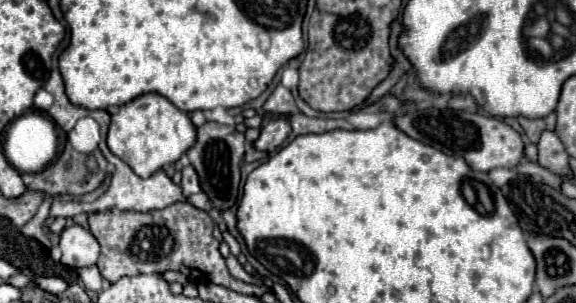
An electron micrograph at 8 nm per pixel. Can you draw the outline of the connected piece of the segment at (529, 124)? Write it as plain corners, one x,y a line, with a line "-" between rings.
550,113
550,115
544,117
544,119
526,119
526,117
520,117
518,121
520,121
520,125
522,125
522,129
524,129
526,137
528,137
528,141
536,145
538,139
540,139
540,135
542,135
542,131
546,131
546,129
548,129
548,131
554,131
556,115

